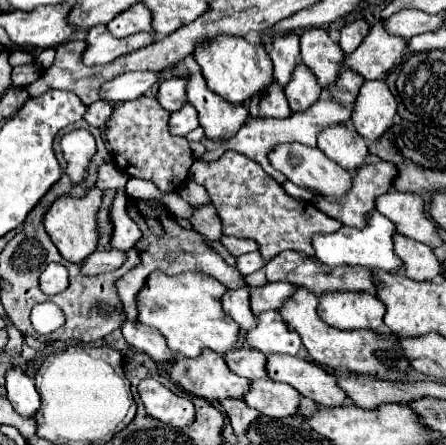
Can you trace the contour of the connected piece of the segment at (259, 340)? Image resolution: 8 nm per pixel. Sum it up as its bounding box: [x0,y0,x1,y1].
[244,310,302,356]

